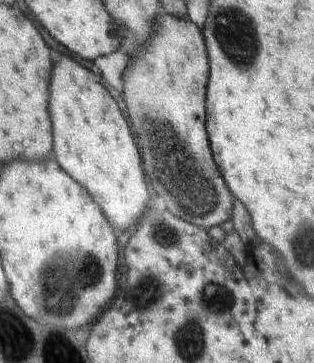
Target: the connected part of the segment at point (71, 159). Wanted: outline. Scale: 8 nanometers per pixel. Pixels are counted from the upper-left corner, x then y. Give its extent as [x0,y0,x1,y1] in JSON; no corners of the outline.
[50,55,148,231]

